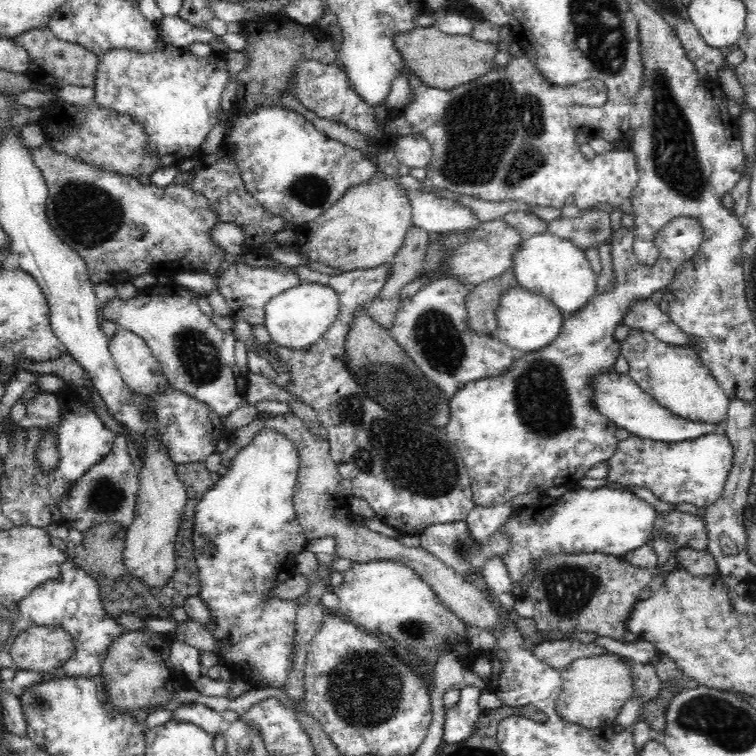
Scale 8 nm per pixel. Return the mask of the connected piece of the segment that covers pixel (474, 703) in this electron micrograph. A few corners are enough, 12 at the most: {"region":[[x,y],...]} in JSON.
{"region":[[466,686],[445,709],[448,745],[470,739],[482,709],[480,689]]}

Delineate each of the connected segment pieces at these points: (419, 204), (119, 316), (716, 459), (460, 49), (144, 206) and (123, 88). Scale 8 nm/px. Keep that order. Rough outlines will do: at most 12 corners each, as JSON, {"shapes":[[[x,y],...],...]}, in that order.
{"shapes":[[[408,191],[413,224],[431,233],[477,230],[480,220],[456,200]],[[173,285],[102,304],[169,386],[226,418],[247,378],[238,341]],[[725,434],[630,435],[607,480],[670,504],[714,504],[734,464]],[[434,26],[396,36],[404,68],[456,88],[490,70],[496,42]],[[59,155],[48,221],[90,281],[218,276],[201,192]],[[162,45],[97,64],[95,104],[157,153],[200,152],[218,124],[224,57]]]}

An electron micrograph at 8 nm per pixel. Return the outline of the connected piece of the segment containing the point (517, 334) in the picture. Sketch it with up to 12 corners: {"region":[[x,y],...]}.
{"region":[[521,287],[498,303],[496,338],[517,351],[544,348],[564,316]]}

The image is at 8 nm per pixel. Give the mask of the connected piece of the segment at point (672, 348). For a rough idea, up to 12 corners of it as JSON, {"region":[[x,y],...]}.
{"region":[[630,329],[634,383],[676,417],[727,420],[731,398],[692,348]]}

